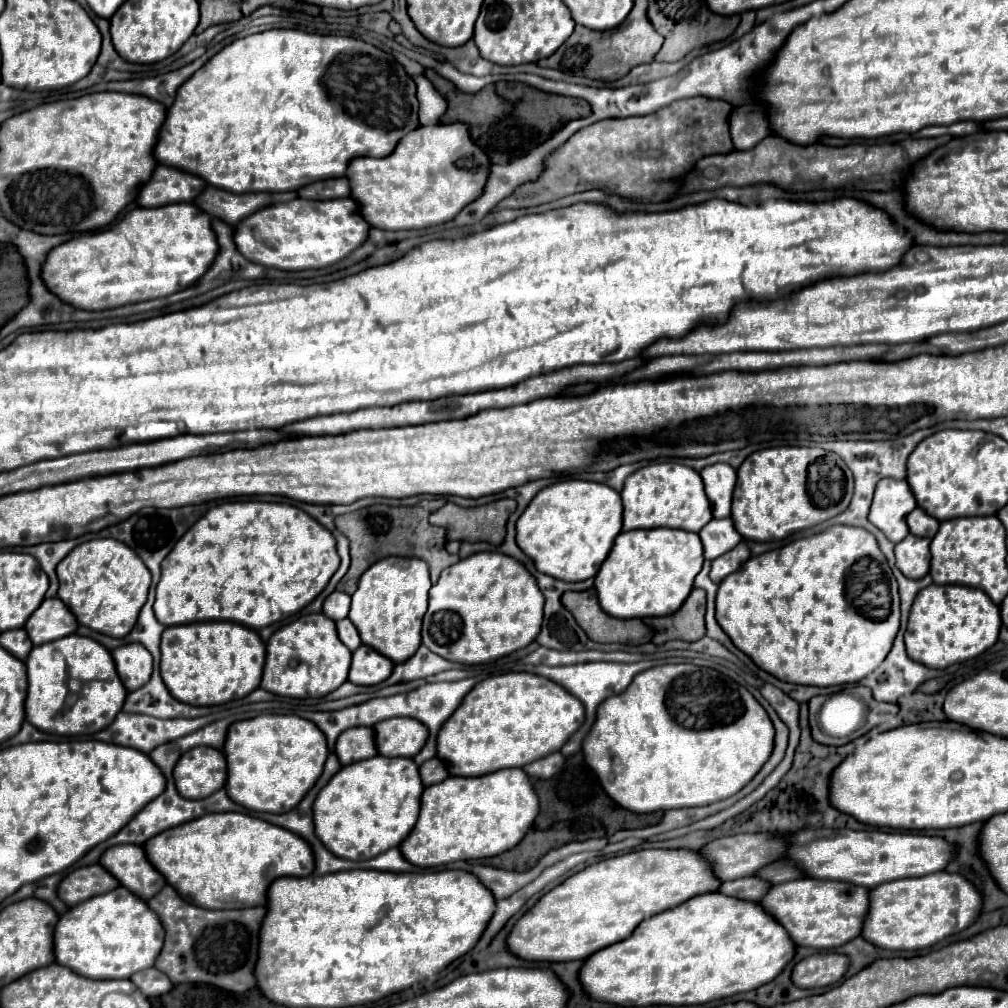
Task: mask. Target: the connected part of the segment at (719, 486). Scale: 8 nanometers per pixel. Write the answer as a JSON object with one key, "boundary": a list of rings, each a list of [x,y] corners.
{"boundary":[[[713,464],[699,474],[705,482],[705,494],[711,502],[713,518],[727,518],[731,514],[731,494],[737,480],[735,470],[729,464]]]}

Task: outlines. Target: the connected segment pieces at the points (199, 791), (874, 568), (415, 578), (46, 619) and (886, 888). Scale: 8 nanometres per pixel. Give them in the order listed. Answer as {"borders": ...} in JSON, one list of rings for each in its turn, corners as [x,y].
{"borders":[[[[197,746],[185,752],[175,770],[175,784],[181,796],[191,800],[201,800],[221,790],[227,780],[227,760],[217,748]]],[[[831,526],[825,532],[801,538],[781,550],[771,550],[759,556],[749,558],[737,572],[729,574],[717,592],[717,622],[723,632],[731,638],[731,642],[745,652],[761,670],[773,674],[783,682],[803,684],[803,686],[839,686],[839,684],[853,684],[863,680],[869,672],[873,672],[889,654],[895,634],[899,632],[899,594],[897,594],[897,580],[885,560],[885,554],[879,550],[877,540],[865,528],[855,526]]],[[[389,556],[375,562],[361,576],[349,612],[349,620],[359,628],[363,644],[389,656],[395,664],[409,660],[421,646],[421,622],[429,606],[429,588],[429,566],[419,558]]],[[[49,598],[43,600],[41,606],[33,612],[33,616],[25,624],[25,630],[31,642],[39,646],[73,634],[77,626],[79,622],[73,612],[59,598]]],[[[937,872],[873,888],[869,924],[861,936],[885,950],[923,950],[969,928],[983,910],[983,894],[961,874]]]]}

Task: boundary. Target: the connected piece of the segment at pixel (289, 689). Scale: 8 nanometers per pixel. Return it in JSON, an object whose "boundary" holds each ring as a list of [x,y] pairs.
{"boundary":[[[305,614],[281,626],[267,642],[261,688],[289,698],[321,698],[347,680],[351,650],[341,644],[335,622],[325,614]]]}

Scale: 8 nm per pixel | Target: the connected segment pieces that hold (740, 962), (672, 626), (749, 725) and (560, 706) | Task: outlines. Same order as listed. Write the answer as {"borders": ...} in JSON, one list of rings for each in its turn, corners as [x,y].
{"borders":[[[[711,892],[643,920],[633,930],[633,936],[623,942],[611,944],[601,952],[595,952],[581,968],[579,978],[589,996],[619,1006],[703,1004],[739,992],[749,992],[771,982],[793,960],[795,950],[797,944],[793,942],[789,932],[785,932],[785,928],[781,928],[781,924],[777,924],[777,920],[773,920],[773,916],[769,916],[769,912],[765,912],[759,902]]],[[[693,588],[685,604],[671,616],[647,618],[647,624],[655,628],[653,642],[663,644],[669,640],[695,642],[705,636],[705,590]]],[[[663,664],[663,666],[653,666],[653,668],[637,674],[633,678],[633,684],[629,684],[629,688],[625,692],[611,696],[609,700],[605,700],[601,704],[601,708],[597,708],[597,720],[591,728],[591,734],[585,738],[583,754],[585,754],[585,762],[597,774],[601,786],[605,788],[605,792],[609,794],[611,800],[615,800],[619,806],[623,806],[631,812],[647,814],[647,812],[665,810],[665,808],[653,808],[653,806],[681,806],[681,808],[707,806],[707,804],[713,804],[713,802],[719,802],[719,800],[725,800],[725,798],[737,794],[743,786],[747,786],[753,780],[753,776],[769,760],[769,756],[773,752],[773,736],[775,736],[775,728],[773,728],[767,712],[763,710],[763,706],[753,698],[753,694],[745,686],[737,684],[729,676],[725,676],[717,670],[711,670],[711,668],[701,668],[701,666],[693,666],[693,664]]],[[[509,672],[479,682],[465,704],[447,720],[437,736],[437,758],[445,760],[453,776],[483,776],[501,768],[531,764],[563,748],[583,726],[581,700],[553,680],[529,672]]]]}

